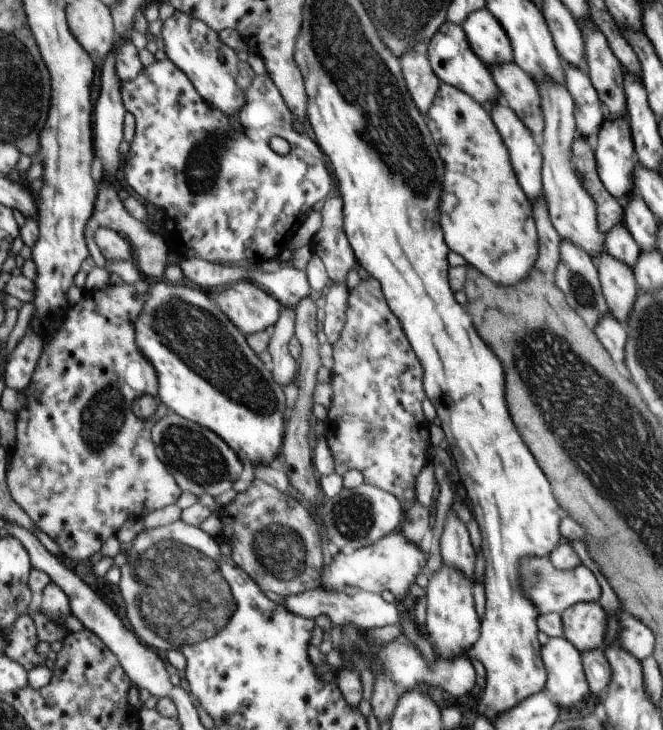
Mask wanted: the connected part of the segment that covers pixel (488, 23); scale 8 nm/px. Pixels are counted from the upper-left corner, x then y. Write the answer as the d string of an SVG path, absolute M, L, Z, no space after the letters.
M485 7L471 12L460 24L475 56L486 66L503 66L514 60L513 47L501 23Z

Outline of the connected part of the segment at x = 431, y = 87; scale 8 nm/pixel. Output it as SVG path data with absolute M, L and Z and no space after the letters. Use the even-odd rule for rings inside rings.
M416 48L407 50L403 56L399 56L399 63L407 91L410 92L415 106L418 107L419 112L425 118L427 108L431 106L435 92L441 83L435 77L435 74L432 74L431 66L427 61L427 54L416 51Z

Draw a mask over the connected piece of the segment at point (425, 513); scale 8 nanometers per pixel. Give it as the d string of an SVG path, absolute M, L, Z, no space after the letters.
M415 504L405 509L404 517L398 526L399 534L411 544L415 544L423 551L423 556L428 556L433 548L433 530L429 524L429 509L421 504Z

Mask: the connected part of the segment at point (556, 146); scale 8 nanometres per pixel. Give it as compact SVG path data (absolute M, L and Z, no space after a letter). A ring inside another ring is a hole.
M534 80L535 88L541 96L543 128L538 139L539 152L542 154L542 197L553 230L560 240L569 240L571 244L586 250L597 264L597 256L604 252L606 236L598 226L597 204L586 190L582 180L571 166L571 145L574 142L575 115L574 101L561 84Z

